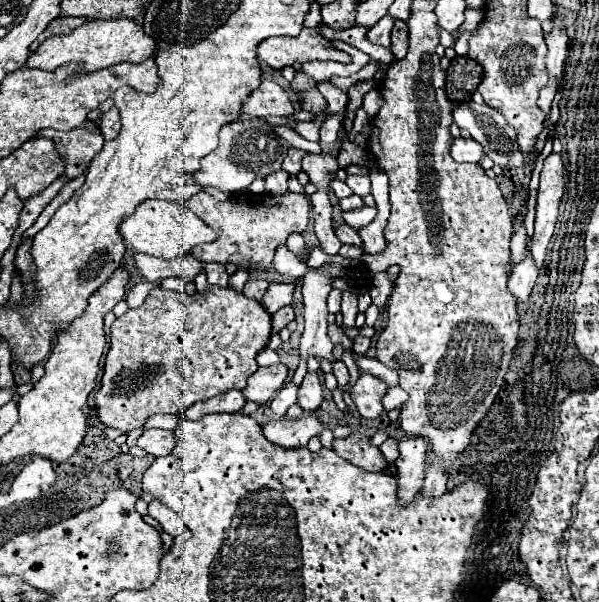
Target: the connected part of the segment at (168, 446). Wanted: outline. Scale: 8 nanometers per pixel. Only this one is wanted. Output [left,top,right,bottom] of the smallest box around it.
[137,429,177,457]

